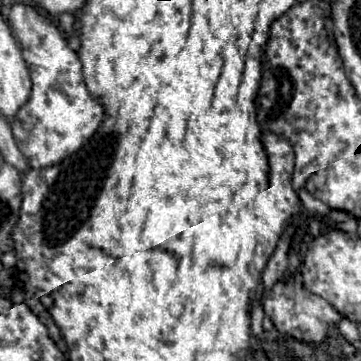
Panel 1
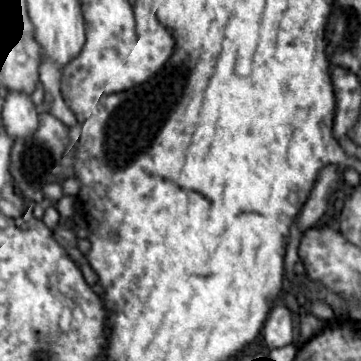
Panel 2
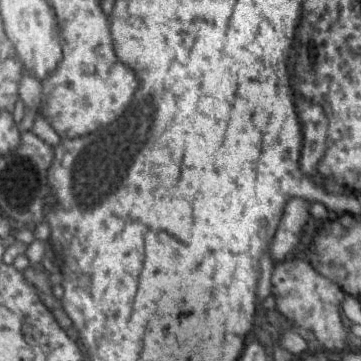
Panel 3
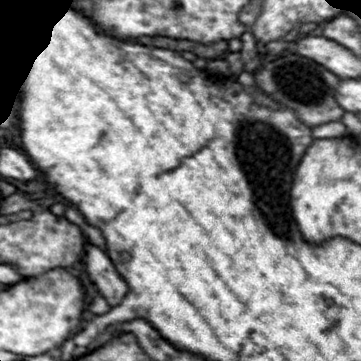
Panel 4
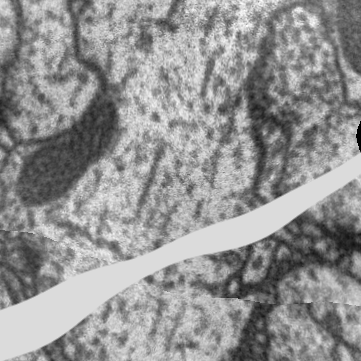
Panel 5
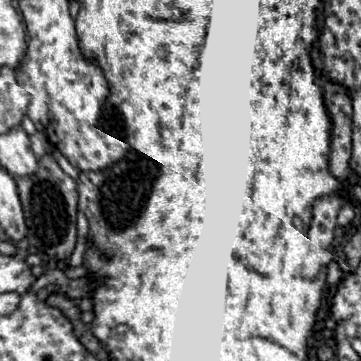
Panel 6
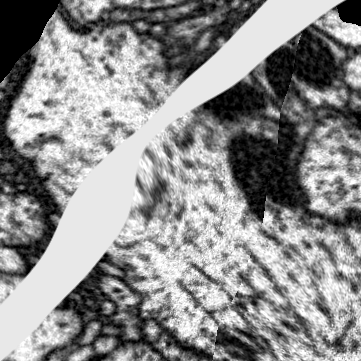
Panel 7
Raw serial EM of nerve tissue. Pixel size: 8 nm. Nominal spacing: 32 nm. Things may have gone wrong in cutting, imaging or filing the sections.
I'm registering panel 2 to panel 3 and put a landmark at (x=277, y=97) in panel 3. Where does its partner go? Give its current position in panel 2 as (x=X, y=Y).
(x=314, y=63)

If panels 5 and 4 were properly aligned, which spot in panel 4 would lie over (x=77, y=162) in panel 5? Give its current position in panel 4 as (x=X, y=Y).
(x=257, y=182)

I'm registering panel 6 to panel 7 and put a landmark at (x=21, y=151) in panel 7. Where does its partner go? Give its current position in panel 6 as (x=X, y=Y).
(x=302, y=354)

